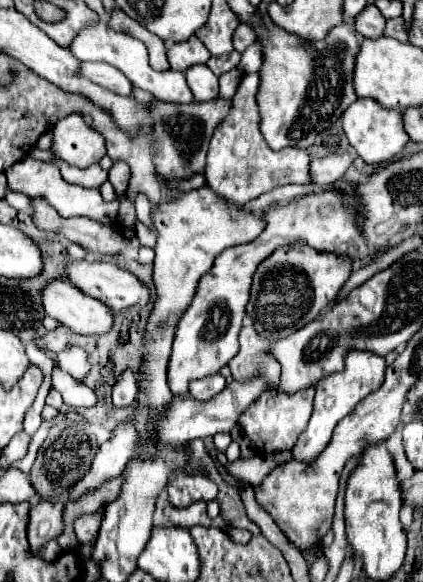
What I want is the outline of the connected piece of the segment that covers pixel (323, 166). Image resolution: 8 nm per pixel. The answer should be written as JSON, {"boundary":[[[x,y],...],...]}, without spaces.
{"boundary":[[[348,151],[344,155],[329,155],[325,158],[311,160],[310,179],[313,183],[338,181],[352,165],[352,161],[354,157]]]}

